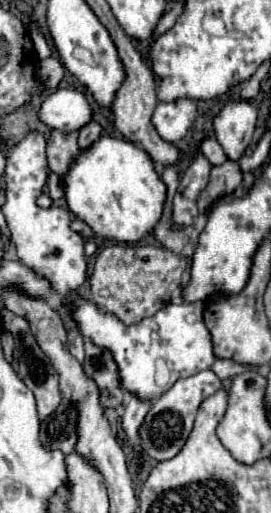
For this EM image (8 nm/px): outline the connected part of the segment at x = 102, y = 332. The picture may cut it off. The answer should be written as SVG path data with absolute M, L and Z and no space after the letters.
M75 295L71 301L67 301L67 305L71 305L71 319L77 323L81 335L91 339L97 347L111 351L111 355L113 355L113 359L117 363L121 389L137 395L141 401L155 401L165 391L169 391L177 379L191 377L193 373L205 371L215 361L211 333L203 323L205 305L199 303L199 301L197 303L181 303L181 305L171 305L169 303L163 309L159 309L153 317L147 317L147 319L135 323L135 325L129 325L129 327L125 323L121 323L113 313L103 311L97 303L87 301L87 299L79 297L79 295Z

